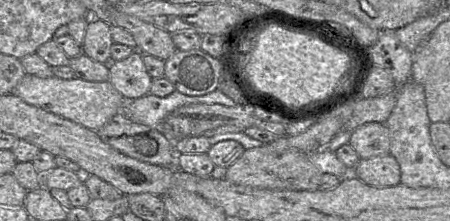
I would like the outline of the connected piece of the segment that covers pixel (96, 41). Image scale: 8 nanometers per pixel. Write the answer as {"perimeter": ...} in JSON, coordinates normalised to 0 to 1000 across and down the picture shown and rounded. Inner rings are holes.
{"perimeter":[[[220,86],[196,90],[182,240],[216,281],[242,290],[251,195],[240,104]]]}

